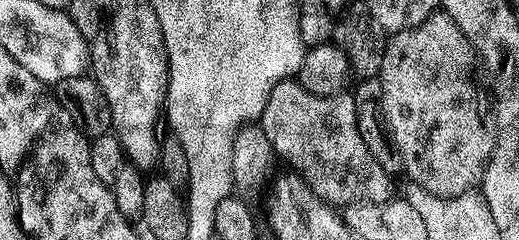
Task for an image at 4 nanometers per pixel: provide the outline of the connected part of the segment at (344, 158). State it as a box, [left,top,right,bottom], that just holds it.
[257,79,392,207]

